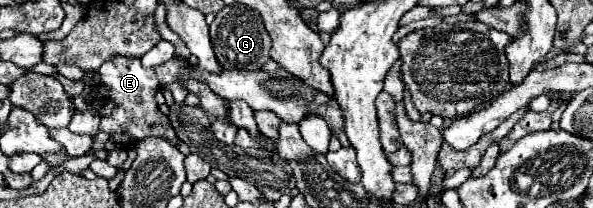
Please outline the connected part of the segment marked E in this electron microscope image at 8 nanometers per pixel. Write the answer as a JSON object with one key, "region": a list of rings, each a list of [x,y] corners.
{"region":[[[113,55],[113,59],[109,59],[105,65],[101,65],[97,73],[99,73],[99,83],[109,89],[109,99],[115,103],[113,113],[110,116],[101,117],[100,131],[109,133],[109,135],[127,133],[133,139],[131,145],[135,145],[137,141],[141,141],[145,137],[163,137],[163,139],[169,139],[169,143],[175,143],[175,147],[179,145],[179,139],[177,139],[167,115],[163,115],[157,107],[155,93],[159,89],[159,83],[157,83],[153,69],[145,69],[141,65],[139,57]]]}

